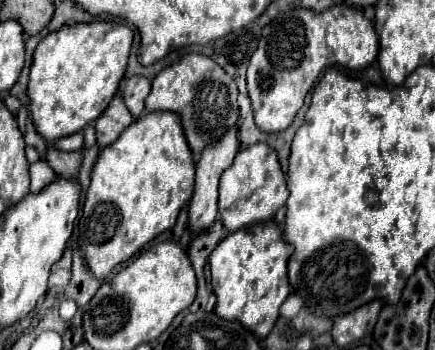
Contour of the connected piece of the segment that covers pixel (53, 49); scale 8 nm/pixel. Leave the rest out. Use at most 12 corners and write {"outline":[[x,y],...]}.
{"outline":[[107,21],[39,41],[27,97],[47,143],[83,131],[125,75],[133,33]]}

